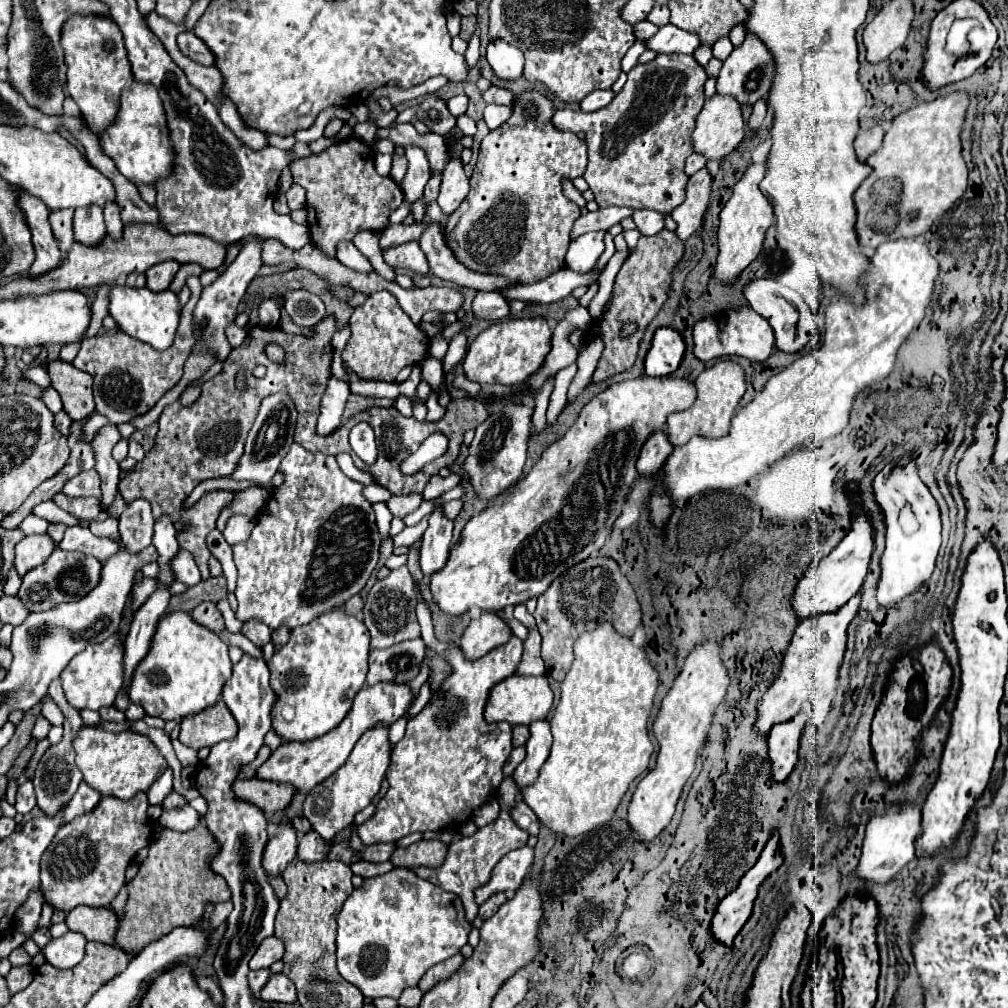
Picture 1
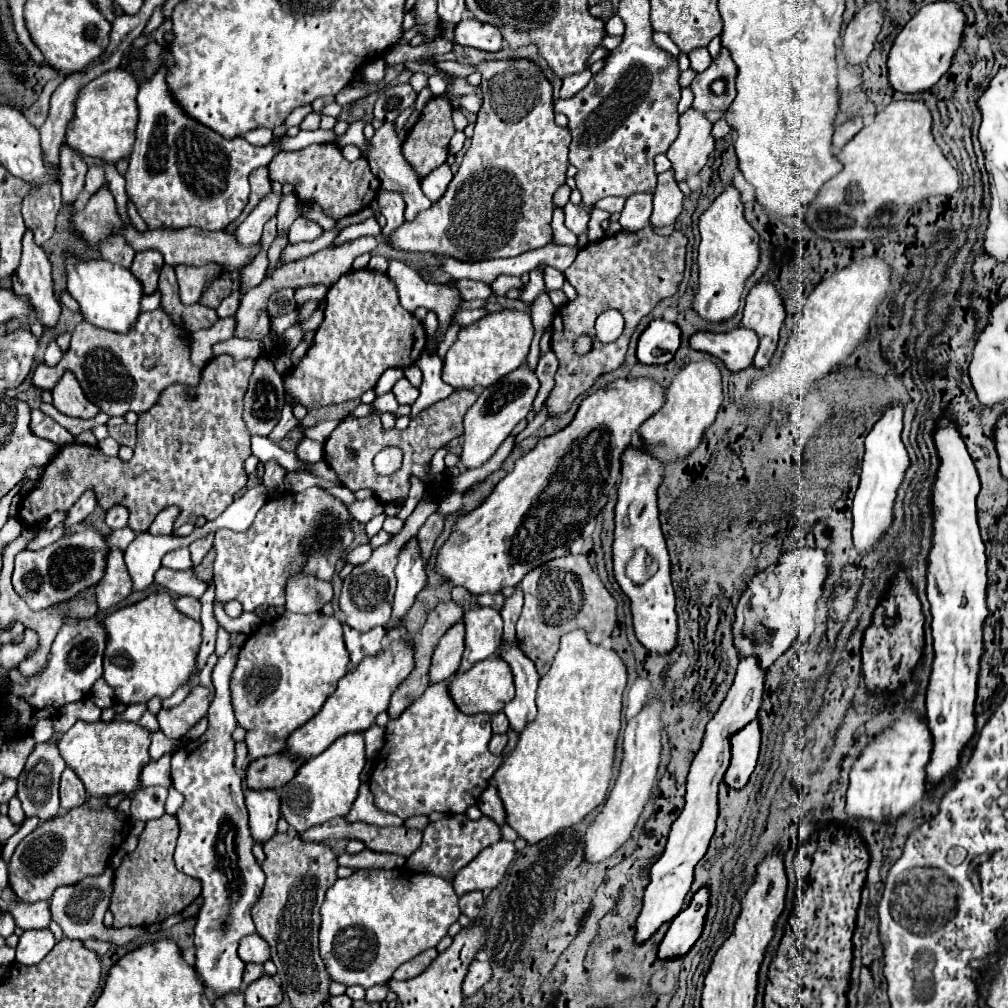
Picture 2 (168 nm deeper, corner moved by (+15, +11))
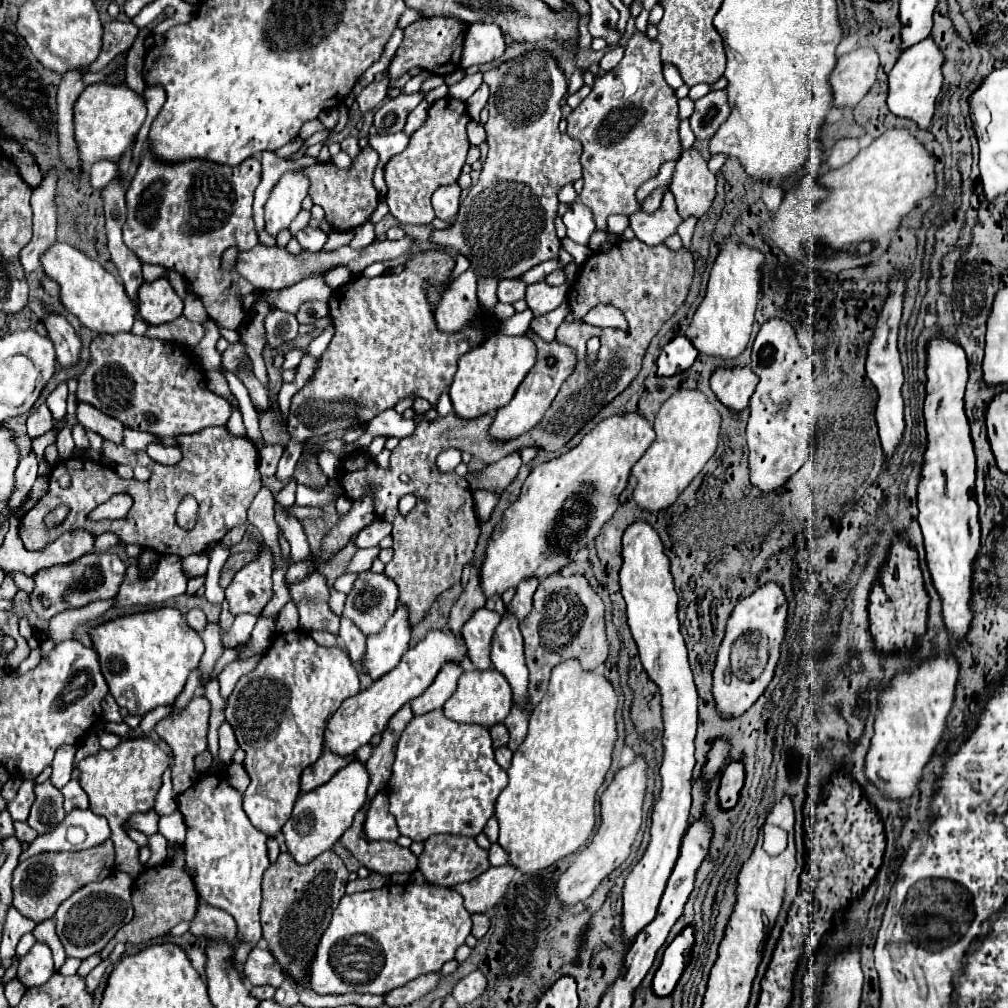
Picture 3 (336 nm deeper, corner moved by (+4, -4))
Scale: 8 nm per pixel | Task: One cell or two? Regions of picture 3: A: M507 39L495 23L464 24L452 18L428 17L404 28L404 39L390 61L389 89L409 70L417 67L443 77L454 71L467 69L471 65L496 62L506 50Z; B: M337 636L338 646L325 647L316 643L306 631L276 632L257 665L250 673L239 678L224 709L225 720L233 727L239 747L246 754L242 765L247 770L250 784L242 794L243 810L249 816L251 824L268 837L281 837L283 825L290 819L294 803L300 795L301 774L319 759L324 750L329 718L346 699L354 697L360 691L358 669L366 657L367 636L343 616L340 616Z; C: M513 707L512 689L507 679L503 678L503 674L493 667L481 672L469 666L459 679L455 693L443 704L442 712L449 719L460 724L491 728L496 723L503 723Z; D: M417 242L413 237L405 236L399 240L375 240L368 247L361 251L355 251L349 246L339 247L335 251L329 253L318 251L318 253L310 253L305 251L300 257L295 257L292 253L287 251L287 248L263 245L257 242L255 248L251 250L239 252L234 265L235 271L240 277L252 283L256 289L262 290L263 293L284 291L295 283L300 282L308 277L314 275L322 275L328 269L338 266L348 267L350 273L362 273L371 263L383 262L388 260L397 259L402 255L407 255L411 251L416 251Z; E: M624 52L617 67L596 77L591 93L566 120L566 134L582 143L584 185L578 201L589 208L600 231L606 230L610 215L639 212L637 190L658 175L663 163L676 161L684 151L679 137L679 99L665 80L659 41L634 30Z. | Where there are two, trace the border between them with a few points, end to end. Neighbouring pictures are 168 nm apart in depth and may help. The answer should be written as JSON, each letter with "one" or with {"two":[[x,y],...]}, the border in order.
{"A":{"two":[[467,25],[462,41],[460,66]]},"B":{"two":[[339,644],[348,656],[358,668]]},"C":"one","D":"one","E":"one"}

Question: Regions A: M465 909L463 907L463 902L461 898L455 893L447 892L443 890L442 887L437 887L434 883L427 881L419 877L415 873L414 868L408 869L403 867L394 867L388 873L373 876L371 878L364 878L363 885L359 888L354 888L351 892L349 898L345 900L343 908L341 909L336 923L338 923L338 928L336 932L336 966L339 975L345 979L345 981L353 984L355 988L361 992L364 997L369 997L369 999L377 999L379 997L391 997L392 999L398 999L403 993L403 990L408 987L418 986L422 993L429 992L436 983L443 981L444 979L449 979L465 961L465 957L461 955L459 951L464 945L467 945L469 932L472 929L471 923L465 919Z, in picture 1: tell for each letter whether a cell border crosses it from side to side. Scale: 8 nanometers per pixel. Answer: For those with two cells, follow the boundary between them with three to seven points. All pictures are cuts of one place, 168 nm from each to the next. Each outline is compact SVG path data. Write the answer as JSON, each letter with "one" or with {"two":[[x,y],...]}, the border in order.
{"A":{"two":[[459,953],[457,952],[431,966],[420,977],[418,985]]}}

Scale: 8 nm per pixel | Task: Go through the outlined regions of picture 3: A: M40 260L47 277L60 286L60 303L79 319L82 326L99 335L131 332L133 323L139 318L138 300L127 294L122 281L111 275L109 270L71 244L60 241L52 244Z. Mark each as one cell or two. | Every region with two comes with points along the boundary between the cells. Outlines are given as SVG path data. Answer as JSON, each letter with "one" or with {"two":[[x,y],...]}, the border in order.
{"A":"one"}

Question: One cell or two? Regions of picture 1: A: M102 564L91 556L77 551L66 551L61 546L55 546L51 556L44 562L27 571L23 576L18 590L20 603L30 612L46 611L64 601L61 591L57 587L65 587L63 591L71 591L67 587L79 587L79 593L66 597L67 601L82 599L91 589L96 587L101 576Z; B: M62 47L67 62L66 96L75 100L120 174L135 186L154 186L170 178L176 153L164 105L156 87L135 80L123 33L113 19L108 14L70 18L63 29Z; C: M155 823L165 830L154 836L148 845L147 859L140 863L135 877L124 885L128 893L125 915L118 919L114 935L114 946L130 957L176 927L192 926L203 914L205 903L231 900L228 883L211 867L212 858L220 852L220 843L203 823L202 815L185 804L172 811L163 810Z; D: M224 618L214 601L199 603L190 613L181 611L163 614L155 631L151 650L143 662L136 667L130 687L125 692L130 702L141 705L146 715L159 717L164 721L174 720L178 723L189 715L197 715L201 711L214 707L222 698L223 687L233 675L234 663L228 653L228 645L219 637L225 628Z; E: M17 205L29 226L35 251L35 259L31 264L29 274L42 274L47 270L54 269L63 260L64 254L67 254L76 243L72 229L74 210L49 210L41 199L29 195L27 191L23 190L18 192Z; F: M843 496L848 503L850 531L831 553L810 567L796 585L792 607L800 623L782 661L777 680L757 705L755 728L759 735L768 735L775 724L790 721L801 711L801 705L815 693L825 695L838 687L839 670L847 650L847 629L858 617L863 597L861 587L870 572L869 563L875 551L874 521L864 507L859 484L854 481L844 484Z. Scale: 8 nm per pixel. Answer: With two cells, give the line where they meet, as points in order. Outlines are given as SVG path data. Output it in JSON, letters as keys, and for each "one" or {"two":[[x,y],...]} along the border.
{"A":"one","B":{"two":[[135,80],[128,89],[121,93],[118,112],[114,121],[99,136]]},"C":{"two":[[202,823],[186,831],[165,829]]},"D":{"two":[[190,613],[193,619],[218,635]]},"E":{"two":[[50,210],[48,212],[48,223],[56,245],[64,253]]},"F":{"two":[[860,588],[834,610],[800,620]]}}

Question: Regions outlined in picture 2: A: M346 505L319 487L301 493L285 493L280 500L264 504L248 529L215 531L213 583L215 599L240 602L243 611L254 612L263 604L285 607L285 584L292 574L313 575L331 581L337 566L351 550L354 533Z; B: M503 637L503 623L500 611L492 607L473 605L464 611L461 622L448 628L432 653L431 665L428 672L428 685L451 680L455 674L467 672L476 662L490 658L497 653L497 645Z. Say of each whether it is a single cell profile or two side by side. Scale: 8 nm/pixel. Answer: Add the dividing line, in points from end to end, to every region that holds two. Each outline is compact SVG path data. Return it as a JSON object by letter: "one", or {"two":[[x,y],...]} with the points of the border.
{"A":"one","B":{"two":[[460,622],[464,626],[464,637],[463,652],[458,672]]}}

